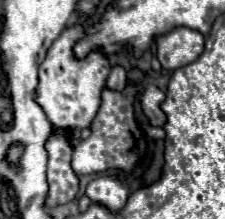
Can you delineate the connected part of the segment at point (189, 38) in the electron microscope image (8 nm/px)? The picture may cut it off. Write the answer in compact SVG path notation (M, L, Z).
M174 28L172 32L160 36L158 60L164 70L176 70L190 64L204 50L204 36L190 28Z

